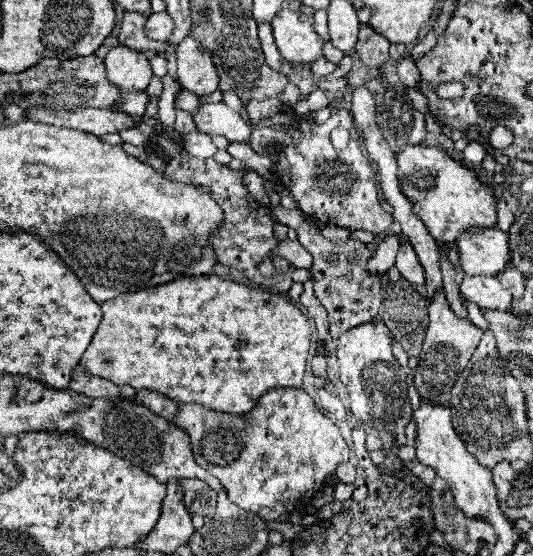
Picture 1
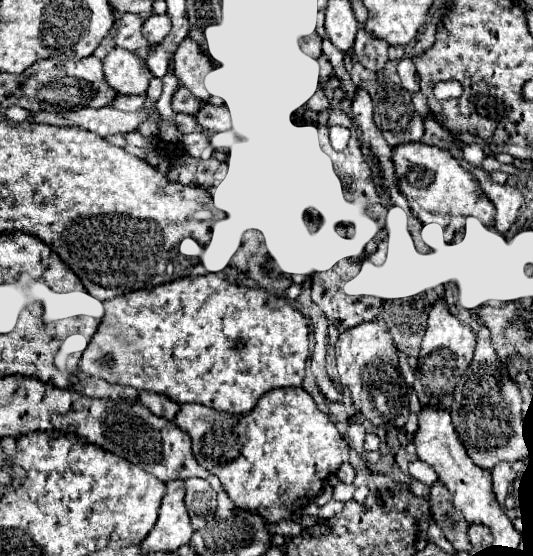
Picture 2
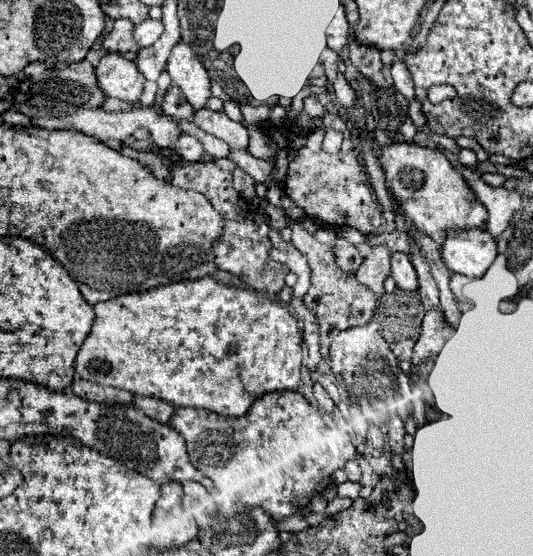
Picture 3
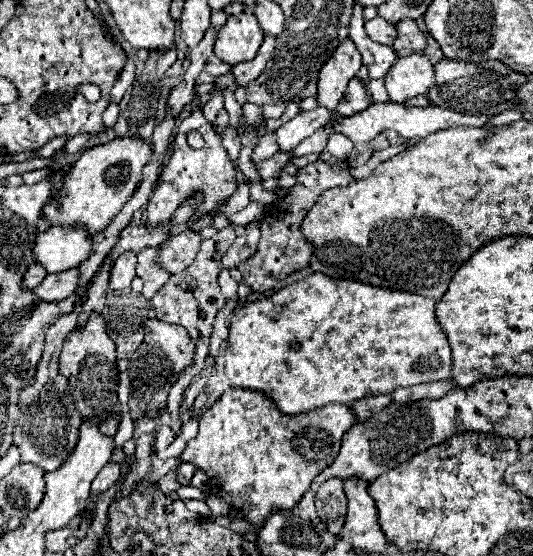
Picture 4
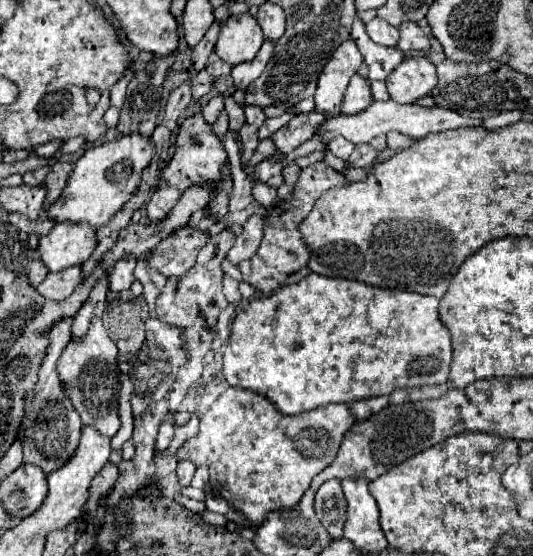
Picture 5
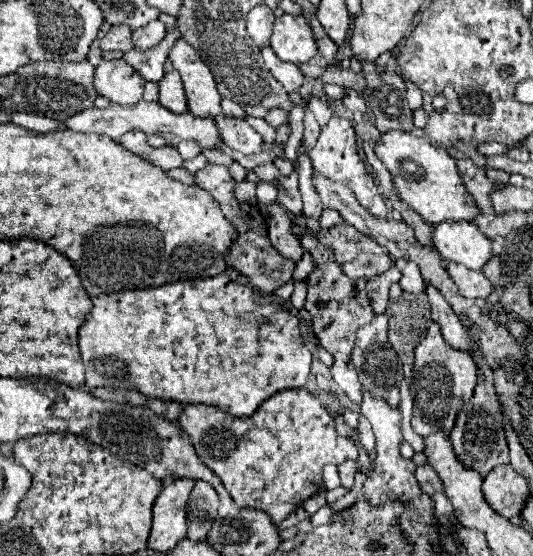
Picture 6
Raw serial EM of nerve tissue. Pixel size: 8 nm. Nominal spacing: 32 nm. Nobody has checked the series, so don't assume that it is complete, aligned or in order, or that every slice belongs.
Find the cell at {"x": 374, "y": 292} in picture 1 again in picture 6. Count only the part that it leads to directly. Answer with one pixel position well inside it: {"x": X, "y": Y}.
{"x": 339, "y": 306}

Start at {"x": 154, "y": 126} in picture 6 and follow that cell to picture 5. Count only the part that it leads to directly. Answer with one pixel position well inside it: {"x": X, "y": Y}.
{"x": 415, "y": 121}

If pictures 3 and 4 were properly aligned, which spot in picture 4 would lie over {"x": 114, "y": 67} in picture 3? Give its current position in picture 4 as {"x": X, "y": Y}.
{"x": 412, "y": 64}

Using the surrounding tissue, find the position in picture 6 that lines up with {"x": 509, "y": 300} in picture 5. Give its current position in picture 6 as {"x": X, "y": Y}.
{"x": 23, "y": 300}

